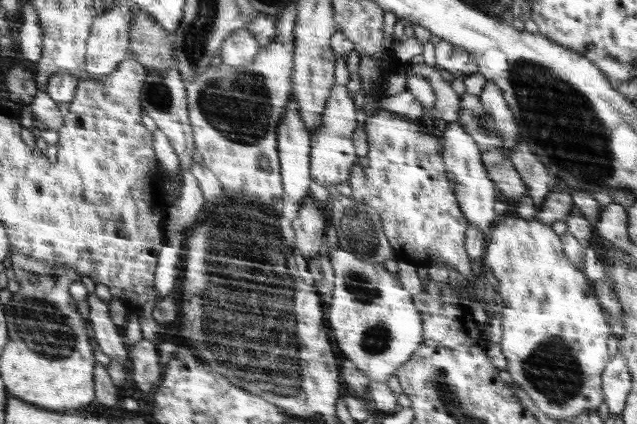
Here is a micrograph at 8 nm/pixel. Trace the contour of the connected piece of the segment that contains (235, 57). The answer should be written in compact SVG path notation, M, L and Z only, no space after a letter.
M243 27L225 39L219 55L223 64L239 67L249 65L260 49L251 32Z

